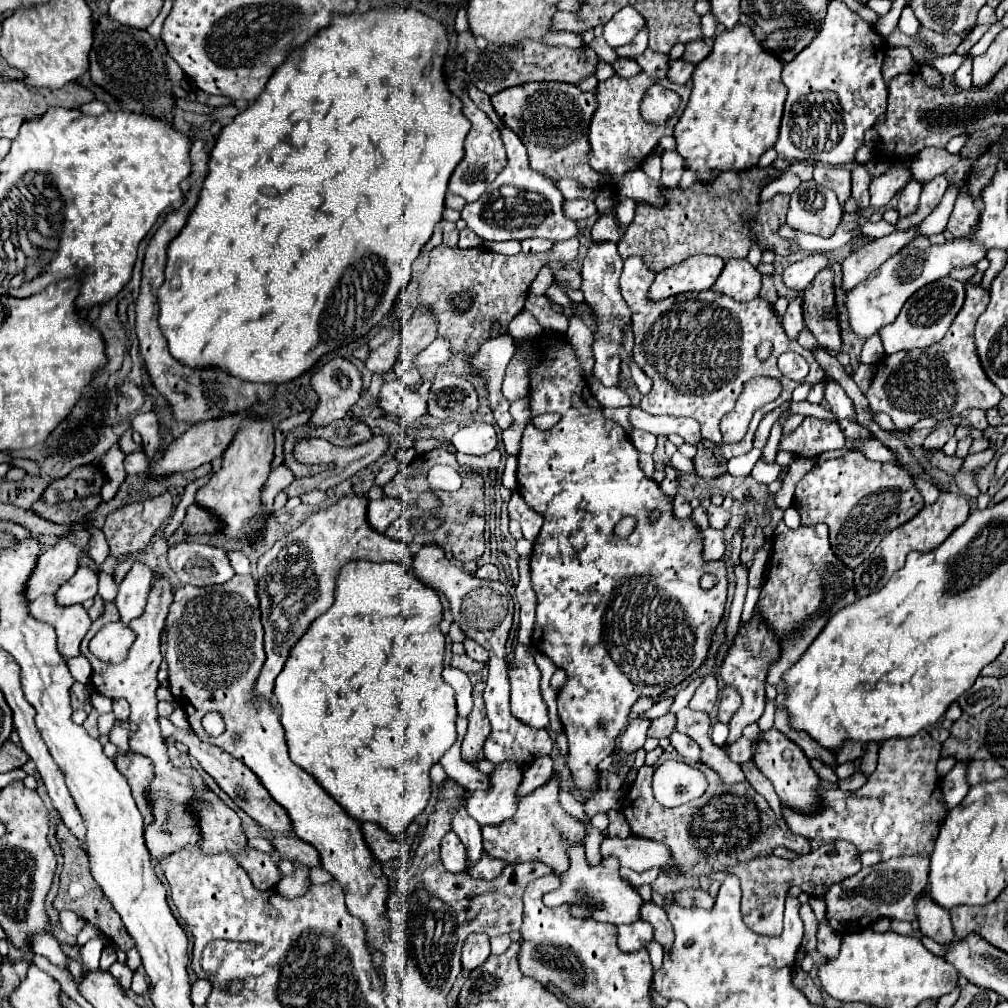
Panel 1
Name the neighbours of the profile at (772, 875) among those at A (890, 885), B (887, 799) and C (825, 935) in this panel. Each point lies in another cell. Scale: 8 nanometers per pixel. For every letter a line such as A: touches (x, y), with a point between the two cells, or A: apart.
A: touches (841, 880)
B: touches (843, 840)
C: apart

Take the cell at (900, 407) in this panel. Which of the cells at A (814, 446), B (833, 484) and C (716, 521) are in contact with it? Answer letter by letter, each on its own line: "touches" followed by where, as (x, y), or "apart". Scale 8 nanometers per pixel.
A: apart
B: apart
C: apart

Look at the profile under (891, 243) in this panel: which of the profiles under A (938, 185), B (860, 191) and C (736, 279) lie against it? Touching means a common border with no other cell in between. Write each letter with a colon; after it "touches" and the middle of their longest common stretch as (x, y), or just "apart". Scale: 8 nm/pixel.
A: touches (907, 229)
B: apart
C: apart

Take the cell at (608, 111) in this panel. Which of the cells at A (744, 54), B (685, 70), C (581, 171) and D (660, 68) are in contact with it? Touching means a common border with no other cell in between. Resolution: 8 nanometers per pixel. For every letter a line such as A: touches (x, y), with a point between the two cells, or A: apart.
A: touches (682, 111)
B: touches (675, 83)
C: touches (594, 168)
D: touches (653, 77)

